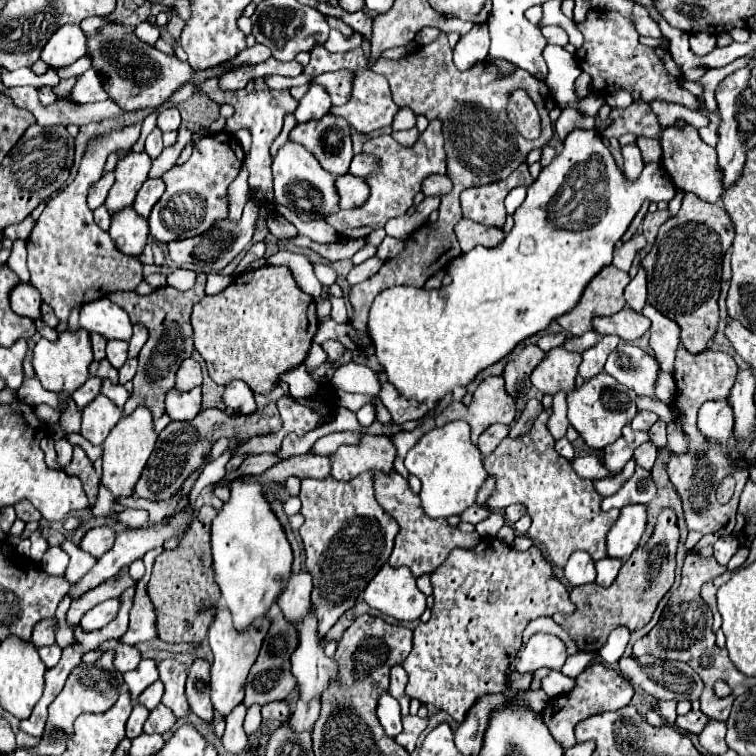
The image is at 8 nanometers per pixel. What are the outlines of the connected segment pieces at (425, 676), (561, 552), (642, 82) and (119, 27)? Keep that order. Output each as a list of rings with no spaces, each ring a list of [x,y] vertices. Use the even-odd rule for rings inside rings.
[[[497,537],[481,539],[479,545],[475,545],[475,549],[453,549],[447,555],[447,559],[441,563],[441,567],[431,575],[431,583],[433,583],[433,599],[435,599],[435,605],[431,609],[431,619],[427,623],[419,623],[415,627],[415,631],[413,631],[413,649],[401,665],[409,675],[407,695],[419,699],[421,703],[433,703],[437,709],[447,711],[457,723],[463,721],[467,709],[471,709],[471,705],[475,703],[477,697],[481,697],[483,693],[501,693],[507,687],[507,665],[511,665],[517,651],[521,649],[521,633],[523,633],[523,629],[527,627],[529,621],[533,621],[537,617],[551,617],[555,613],[573,613],[575,611],[575,605],[569,601],[569,591],[565,589],[565,585],[557,577],[553,577],[553,569],[547,563],[547,559],[543,557],[543,553],[539,551],[537,545],[529,547],[527,551],[515,551],[513,547],[509,547],[507,543],[503,543]]]
[[[551,407],[543,409],[541,415],[533,421],[529,433],[505,439],[499,447],[483,457],[483,467],[489,477],[495,477],[495,489],[491,497],[485,501],[489,511],[501,511],[503,503],[521,503],[527,507],[527,515],[531,517],[529,537],[543,545],[549,553],[549,559],[565,567],[567,557],[573,551],[587,551],[593,561],[605,557],[605,537],[607,529],[615,523],[617,513],[601,511],[601,495],[595,491],[589,479],[579,477],[571,463],[563,459],[555,449],[555,439],[547,429],[547,421],[551,417]]]
[[[589,11],[585,23],[577,25],[579,31],[585,37],[583,47],[575,53],[575,59],[579,67],[591,75],[593,79],[593,91],[599,95],[609,95],[617,89],[627,89],[633,93],[633,101],[651,103],[655,99],[681,103],[689,109],[697,109],[699,99],[693,97],[689,91],[681,89],[683,75],[679,67],[673,61],[673,75],[669,75],[669,53],[659,47],[647,47],[639,43],[639,35],[635,33],[635,27],[625,17],[619,17],[619,13],[607,13],[607,11]]]
[[[87,17],[87,21],[81,23],[81,29],[87,37],[87,57],[91,59],[91,65],[105,77],[103,89],[109,93],[109,99],[113,99],[123,111],[159,107],[185,81],[193,81],[197,85],[207,77],[219,75],[223,69],[215,67],[205,71],[193,71],[187,63],[143,43],[141,39],[137,39],[133,29],[127,29],[123,27],[123,23],[109,17]]]

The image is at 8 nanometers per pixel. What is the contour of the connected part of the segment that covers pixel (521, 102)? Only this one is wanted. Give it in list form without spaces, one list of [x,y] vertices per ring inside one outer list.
[[[521,89],[515,91],[509,97],[507,105],[507,115],[515,129],[525,137],[525,139],[535,139],[541,133],[541,121],[538,110],[535,109],[535,103],[523,93]]]

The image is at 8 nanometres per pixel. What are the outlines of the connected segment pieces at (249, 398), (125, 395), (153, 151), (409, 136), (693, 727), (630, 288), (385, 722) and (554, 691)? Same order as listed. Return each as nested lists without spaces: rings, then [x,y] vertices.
[[[231,381],[225,385],[223,391],[223,403],[231,409],[235,409],[235,413],[253,413],[257,409],[255,399],[253,399],[253,391],[249,389],[249,385],[243,385],[243,381]]]
[[[103,379],[103,385],[101,385],[101,393],[105,397],[109,397],[117,407],[121,407],[129,399],[129,389],[131,389],[131,383],[111,385],[111,381],[107,381],[107,379]]]
[[[153,129],[145,141],[145,153],[151,157],[151,159],[157,159],[159,153],[163,151],[163,141],[161,141],[161,131],[159,129]]]
[[[411,129],[411,131],[393,131],[391,137],[395,141],[399,141],[403,147],[413,147],[413,143],[419,137],[419,133],[417,133],[417,129]]]
[[[691,711],[687,715],[679,715],[677,721],[675,721],[675,725],[679,729],[689,731],[689,733],[699,733],[699,729],[703,729],[705,721],[709,721],[709,717],[705,717],[701,711]]]
[[[643,267],[639,269],[639,273],[631,279],[631,283],[625,287],[625,301],[627,307],[631,307],[633,311],[641,311],[647,303],[647,279],[643,273]]]
[[[383,693],[379,697],[379,703],[377,703],[377,717],[385,729],[385,733],[389,737],[395,737],[401,733],[401,711],[399,711],[399,703],[387,693]]]
[[[551,671],[547,677],[541,679],[541,689],[549,697],[559,697],[559,695],[567,695],[569,689],[573,689],[573,683],[575,683],[575,679],[569,679],[559,671]]]

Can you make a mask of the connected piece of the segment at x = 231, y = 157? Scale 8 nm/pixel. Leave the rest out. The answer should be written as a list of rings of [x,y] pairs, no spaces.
[[[227,133],[227,141],[221,141],[219,135],[203,137],[189,161],[181,167],[173,167],[163,173],[165,193],[155,203],[149,215],[151,235],[159,243],[171,243],[177,239],[195,237],[207,231],[217,219],[227,217],[227,187],[237,177],[239,167],[243,163],[243,149],[235,143],[235,139]]]

